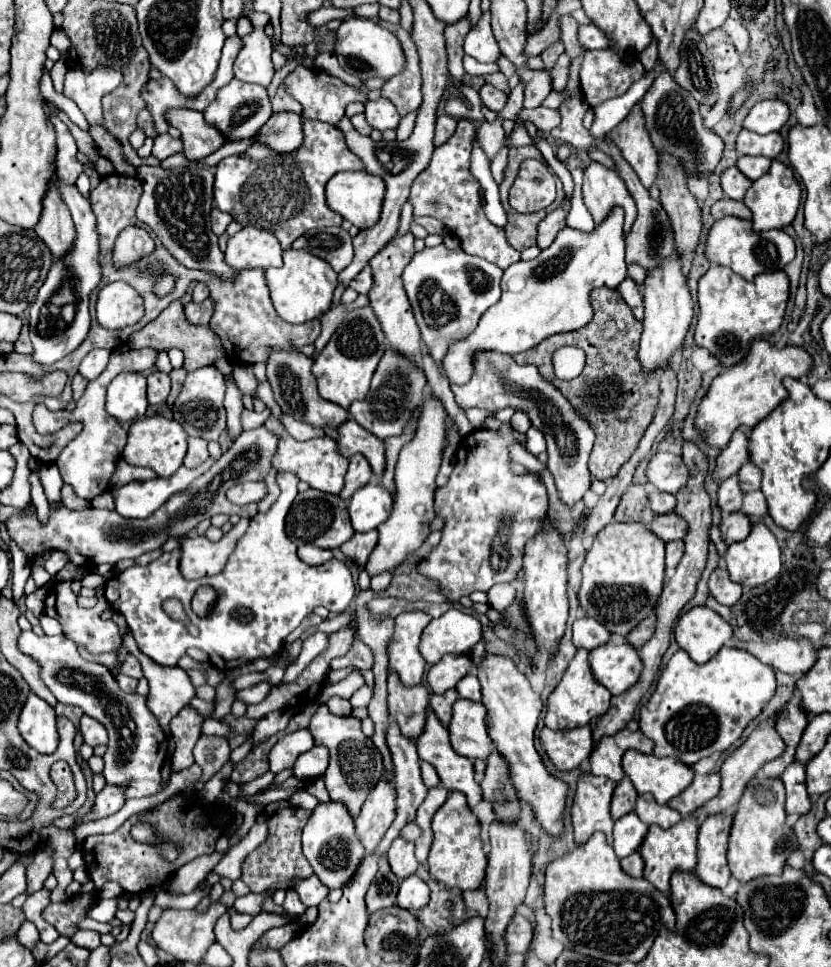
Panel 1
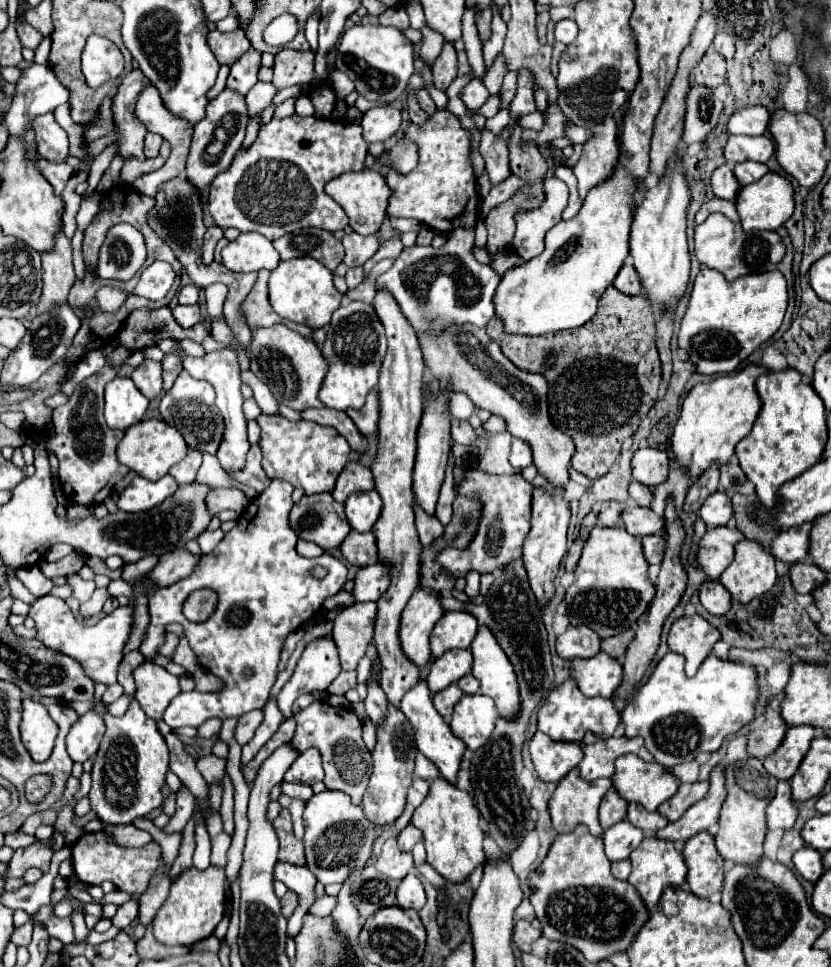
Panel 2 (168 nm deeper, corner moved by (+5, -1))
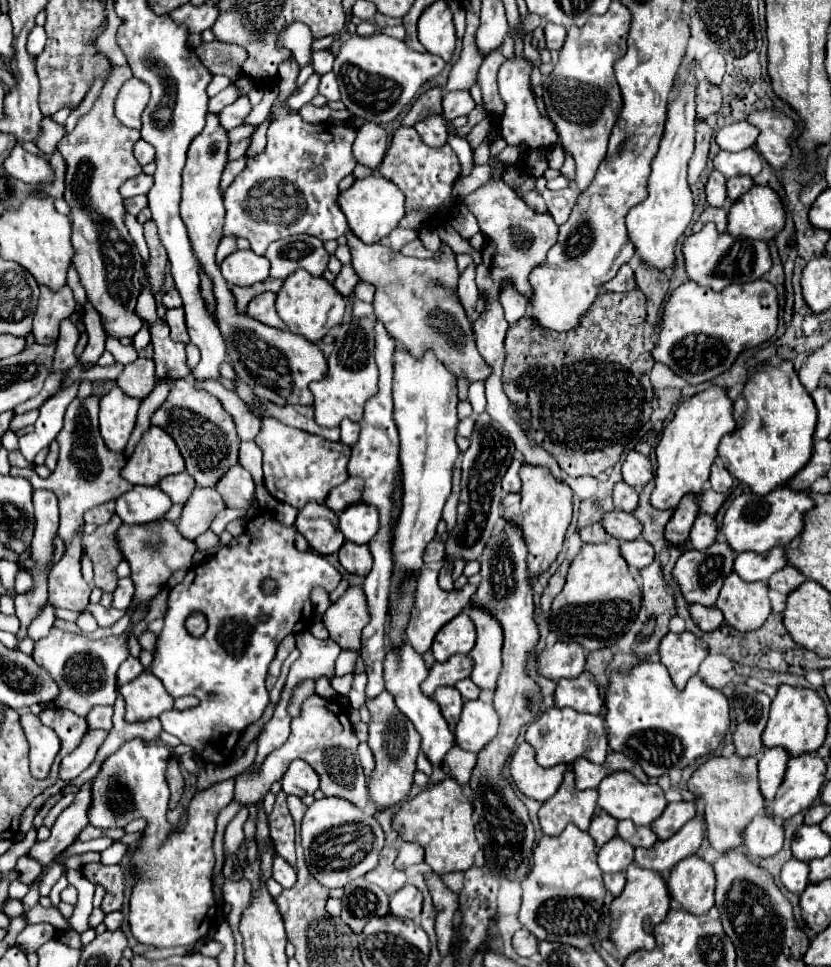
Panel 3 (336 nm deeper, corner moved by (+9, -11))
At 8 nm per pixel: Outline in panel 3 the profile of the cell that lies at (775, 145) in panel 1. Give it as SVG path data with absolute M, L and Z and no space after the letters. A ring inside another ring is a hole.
M746 148L742 152L724 152L720 150L714 158L714 168L722 172L726 178L748 174L756 176L762 170L762 158L754 148Z

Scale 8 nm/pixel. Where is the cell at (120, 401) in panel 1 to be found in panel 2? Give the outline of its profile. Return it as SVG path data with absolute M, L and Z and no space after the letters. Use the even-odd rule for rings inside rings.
M114 378L106 386L104 416L110 428L126 430L138 424L148 408L148 398L134 386L130 378Z

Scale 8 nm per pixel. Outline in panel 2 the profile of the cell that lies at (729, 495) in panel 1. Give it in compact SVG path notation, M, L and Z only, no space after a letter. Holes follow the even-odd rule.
M718 490L706 498L706 502L702 504L698 514L704 520L704 524L710 528L724 526L732 518L732 502L730 502L726 492Z

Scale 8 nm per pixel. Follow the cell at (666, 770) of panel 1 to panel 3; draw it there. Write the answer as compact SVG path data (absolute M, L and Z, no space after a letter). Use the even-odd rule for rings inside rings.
M614 772L602 780L598 786L598 806L606 810L616 820L630 818L638 826L650 826L666 808L666 796L658 784L642 784L634 774L630 772Z

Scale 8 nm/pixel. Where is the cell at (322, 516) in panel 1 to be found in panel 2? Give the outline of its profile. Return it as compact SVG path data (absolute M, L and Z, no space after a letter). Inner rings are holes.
M332 494L304 496L294 504L290 524L300 538L310 540L324 550L338 548L350 532L350 524L344 516L344 504L334 502Z

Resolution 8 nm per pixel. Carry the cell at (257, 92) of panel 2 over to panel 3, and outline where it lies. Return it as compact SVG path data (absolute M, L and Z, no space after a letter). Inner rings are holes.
M240 96L238 102L226 106L226 108L220 112L222 126L224 126L226 130L232 130L232 128L236 128L236 126L242 126L242 122L244 122L244 118L250 114L250 110L252 110L252 104L250 104L248 96Z

